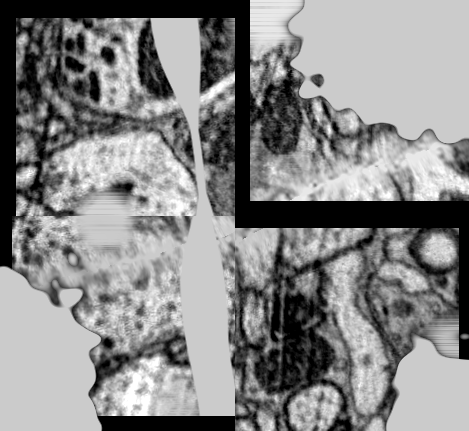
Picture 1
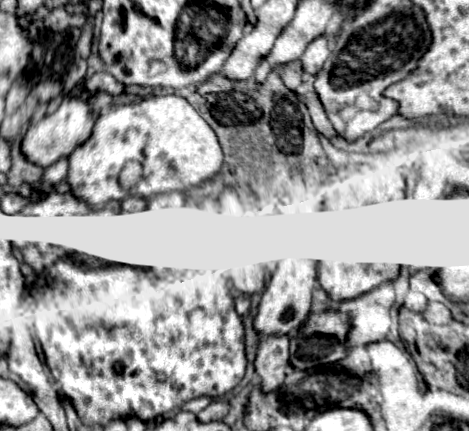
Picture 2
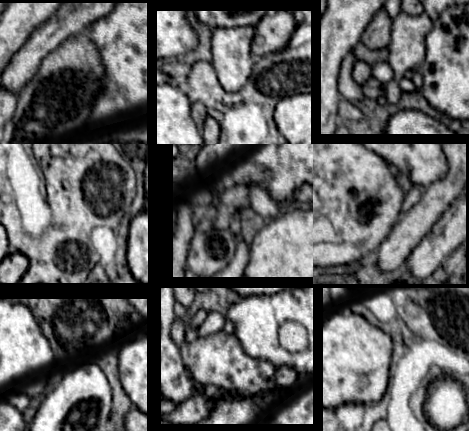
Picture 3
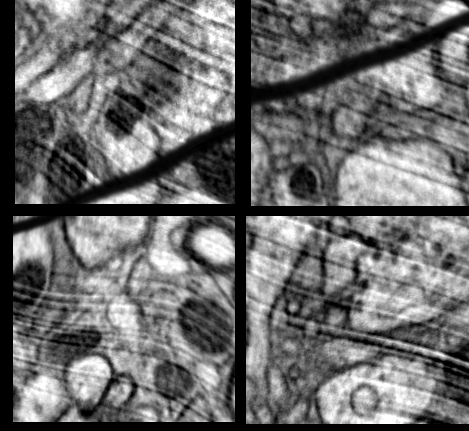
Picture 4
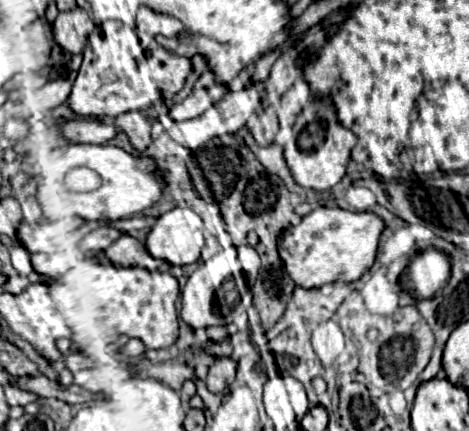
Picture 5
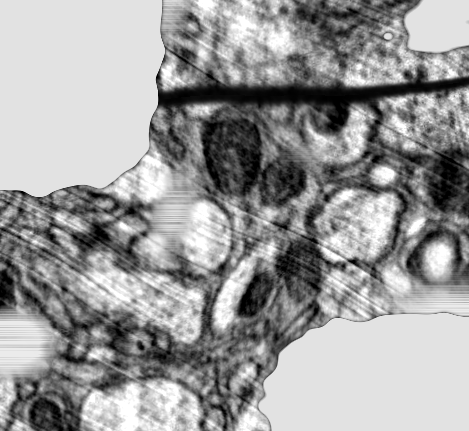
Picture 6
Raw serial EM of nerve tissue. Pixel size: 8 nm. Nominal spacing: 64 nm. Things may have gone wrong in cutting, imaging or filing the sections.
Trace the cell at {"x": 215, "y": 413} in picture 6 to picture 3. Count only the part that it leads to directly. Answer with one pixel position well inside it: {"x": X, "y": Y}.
{"x": 211, "y": 133}

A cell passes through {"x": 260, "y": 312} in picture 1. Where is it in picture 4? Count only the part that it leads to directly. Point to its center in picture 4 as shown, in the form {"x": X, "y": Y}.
{"x": 23, "y": 353}

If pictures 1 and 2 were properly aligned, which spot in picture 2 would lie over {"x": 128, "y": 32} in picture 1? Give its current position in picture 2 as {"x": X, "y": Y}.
{"x": 162, "y": 13}

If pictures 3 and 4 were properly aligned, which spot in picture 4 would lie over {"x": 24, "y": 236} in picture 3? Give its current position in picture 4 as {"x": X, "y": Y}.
{"x": 126, "y": 364}

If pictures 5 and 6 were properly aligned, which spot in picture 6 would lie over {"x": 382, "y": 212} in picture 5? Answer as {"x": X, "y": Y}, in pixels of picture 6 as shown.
{"x": 403, "y": 190}

